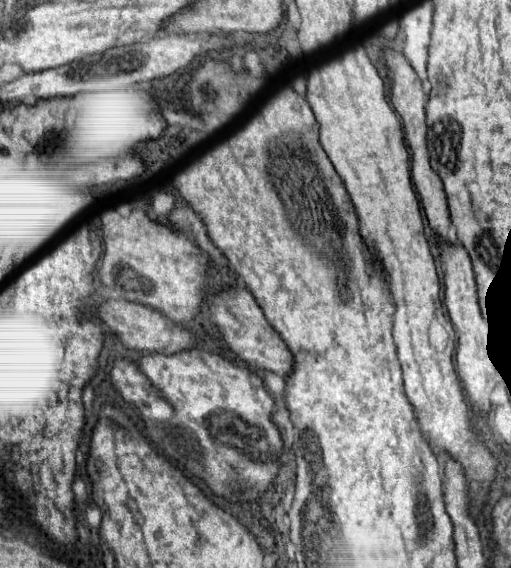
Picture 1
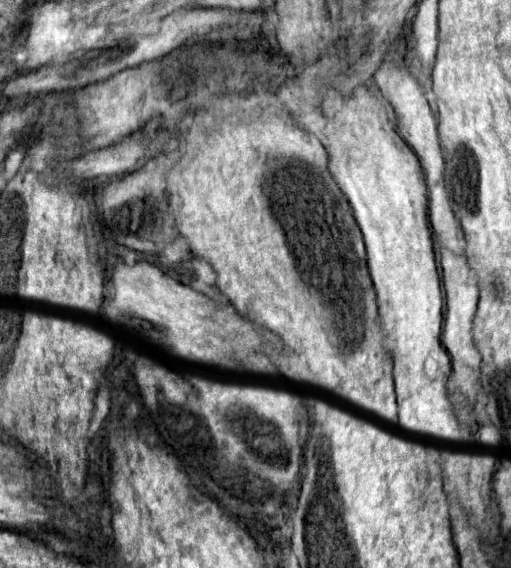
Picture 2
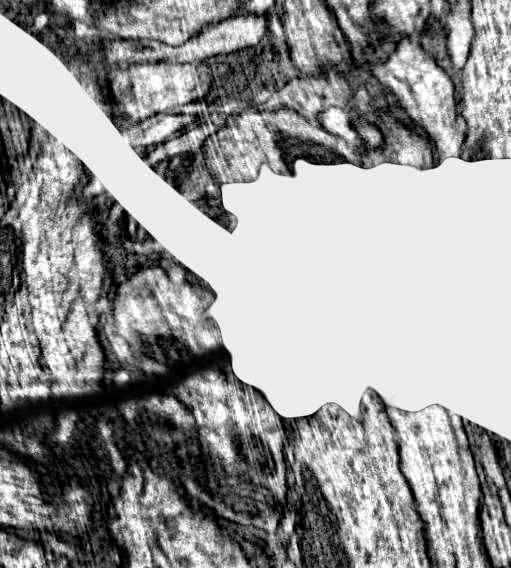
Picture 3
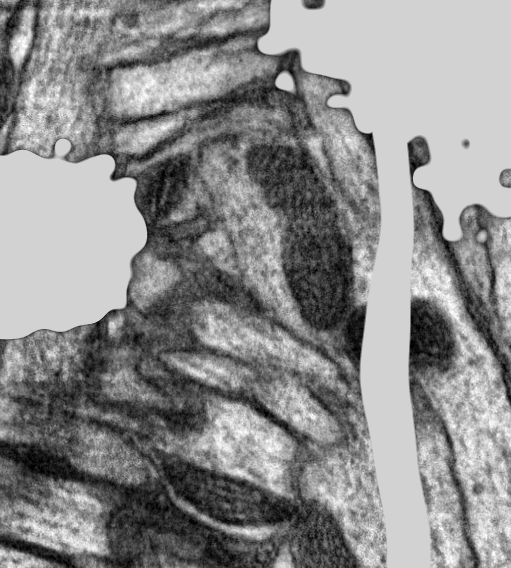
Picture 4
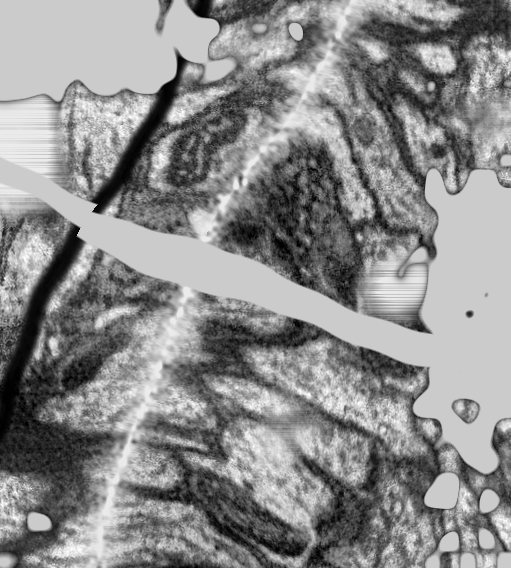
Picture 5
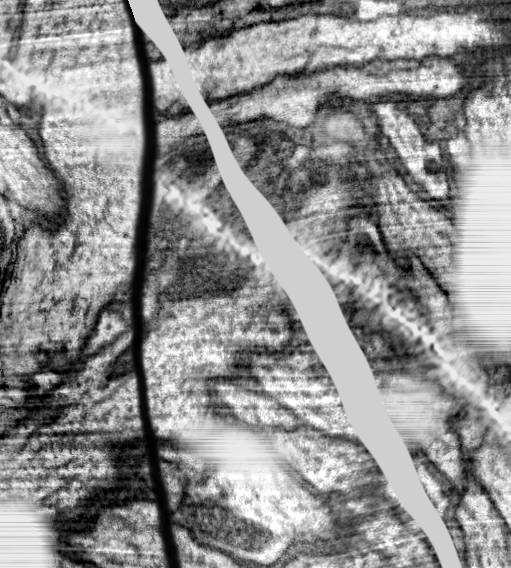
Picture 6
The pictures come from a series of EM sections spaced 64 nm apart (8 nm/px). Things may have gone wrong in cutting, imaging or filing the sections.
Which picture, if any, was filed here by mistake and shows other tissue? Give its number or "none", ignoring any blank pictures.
none

